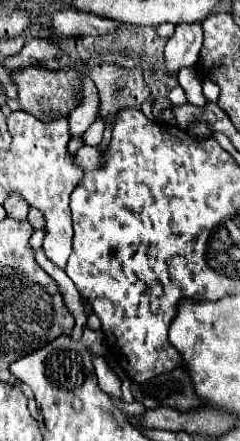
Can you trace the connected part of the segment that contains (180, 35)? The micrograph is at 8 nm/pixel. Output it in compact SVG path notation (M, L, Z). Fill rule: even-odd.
M179 24L173 38L165 46L165 68L169 76L177 76L181 68L193 68L197 64L203 46L201 24Z

